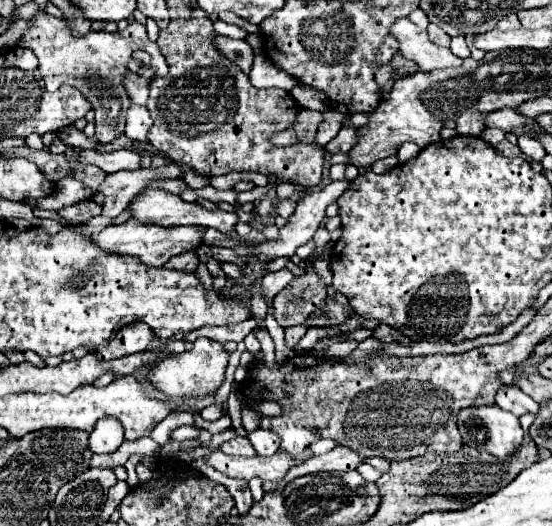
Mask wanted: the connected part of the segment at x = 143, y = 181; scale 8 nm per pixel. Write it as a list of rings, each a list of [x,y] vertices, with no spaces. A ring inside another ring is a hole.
[[[172,163],[164,165],[160,169],[136,169],[136,171],[118,171],[112,175],[106,175],[104,185],[100,185],[100,193],[104,195],[104,211],[98,217],[92,217],[88,225],[76,227],[76,231],[82,231],[84,235],[92,235],[102,231],[116,215],[120,215],[132,197],[136,197],[150,181],[164,177],[164,179],[178,179],[184,177],[184,171]]]

